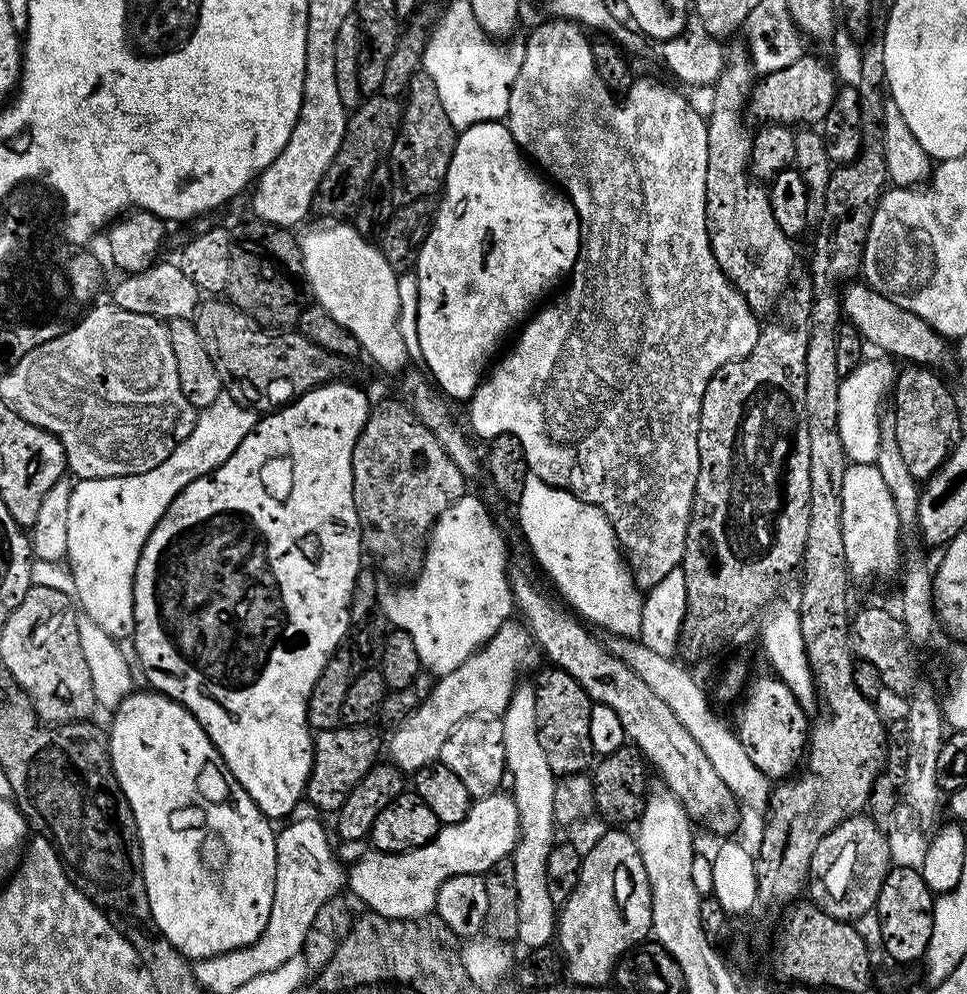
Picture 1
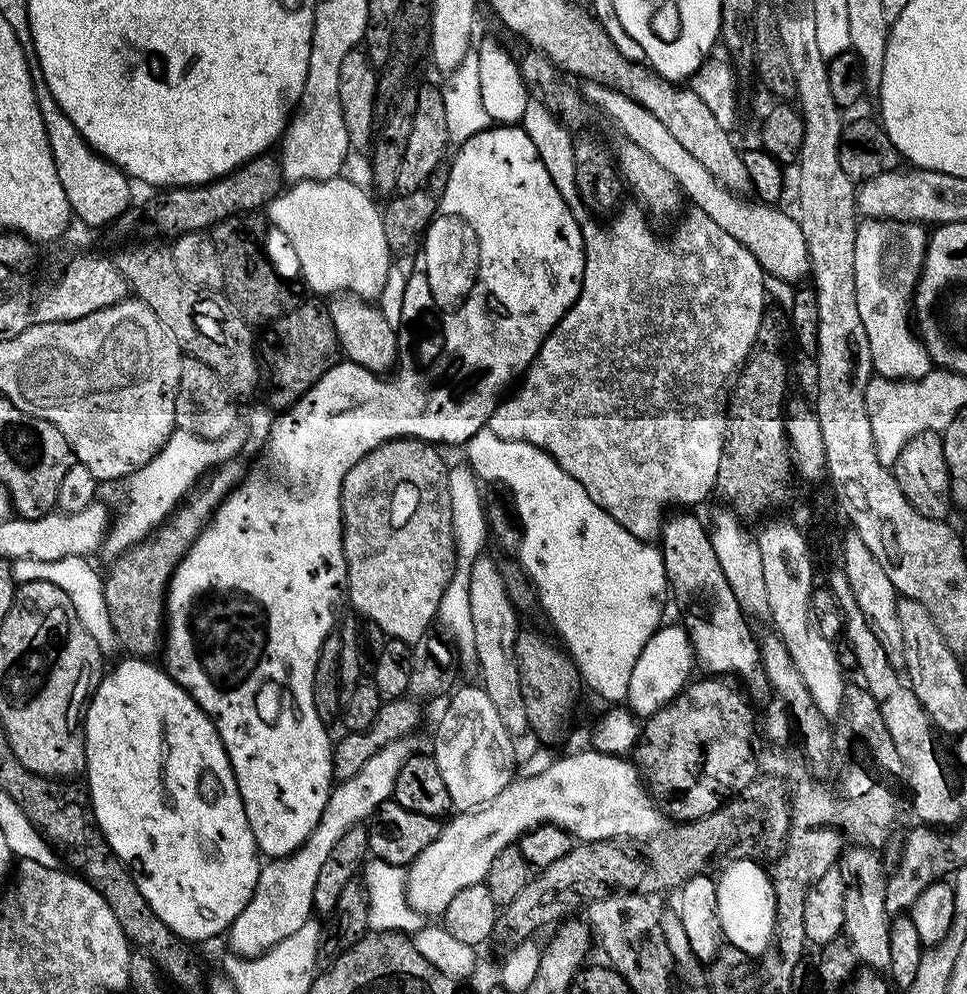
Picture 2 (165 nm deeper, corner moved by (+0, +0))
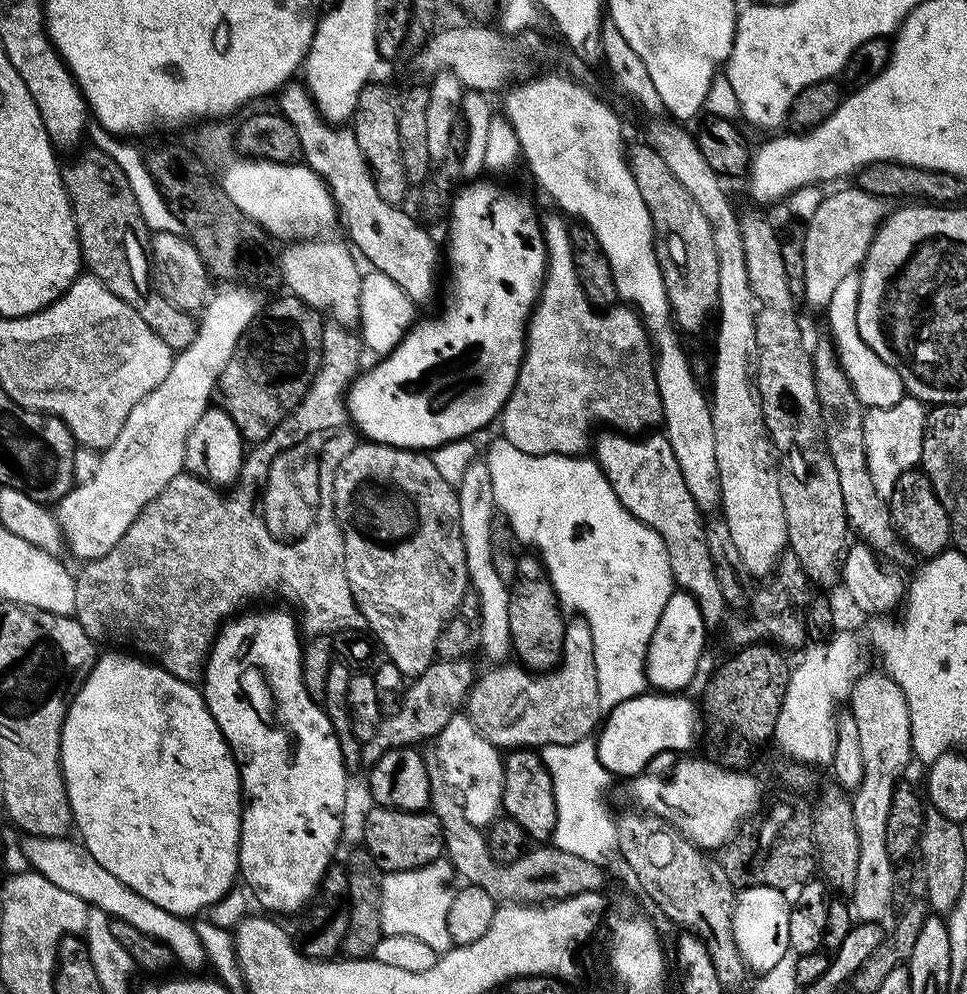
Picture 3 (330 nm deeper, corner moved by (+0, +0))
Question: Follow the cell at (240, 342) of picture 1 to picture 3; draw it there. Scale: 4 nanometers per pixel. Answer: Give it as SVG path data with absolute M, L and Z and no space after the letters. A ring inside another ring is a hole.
M88 146L81 156L73 158L62 168L64 188L72 203L72 217L80 243L80 258L83 267L96 279L101 280L122 302L126 302L170 346L173 350L192 347L198 331L193 313L175 308L163 294L154 287L150 275L150 256L146 244L140 241L136 231L142 228L138 203L134 200L130 183L121 167L99 148Z

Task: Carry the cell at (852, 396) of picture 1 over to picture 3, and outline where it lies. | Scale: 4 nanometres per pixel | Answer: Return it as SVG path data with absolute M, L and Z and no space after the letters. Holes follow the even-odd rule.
M909 395L889 408L869 408L865 411L866 462L870 470L870 482L874 482L874 490L878 490L880 496L891 496L898 478L919 465L925 423L926 405Z

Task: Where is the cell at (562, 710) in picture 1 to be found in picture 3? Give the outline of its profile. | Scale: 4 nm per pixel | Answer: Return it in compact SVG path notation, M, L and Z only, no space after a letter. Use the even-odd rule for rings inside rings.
M521 555L516 561L516 574L508 590L510 638L515 659L529 672L550 672L560 663L560 652L564 648L565 613L539 556Z

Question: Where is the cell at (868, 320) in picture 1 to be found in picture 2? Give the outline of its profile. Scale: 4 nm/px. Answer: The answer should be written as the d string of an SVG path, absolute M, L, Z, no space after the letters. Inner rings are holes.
M593 80L581 83L580 93L589 105L601 108L623 131L623 137L636 146L640 146L650 158L654 159L661 167L665 167L670 175L678 182L681 193L691 201L690 204L702 210L708 218L713 219L718 226L730 234L732 238L742 242L750 254L764 269L769 277L777 276L780 280L800 280L809 275L808 247L806 238L802 238L802 226L795 215L787 216L780 206L773 206L763 202L753 202L742 197L739 193L730 191L721 186L708 171L702 162L695 160L681 145L675 141L670 130L659 122L650 111L634 102L628 95L622 94L613 88ZM752 203L752 204L751 204Z

